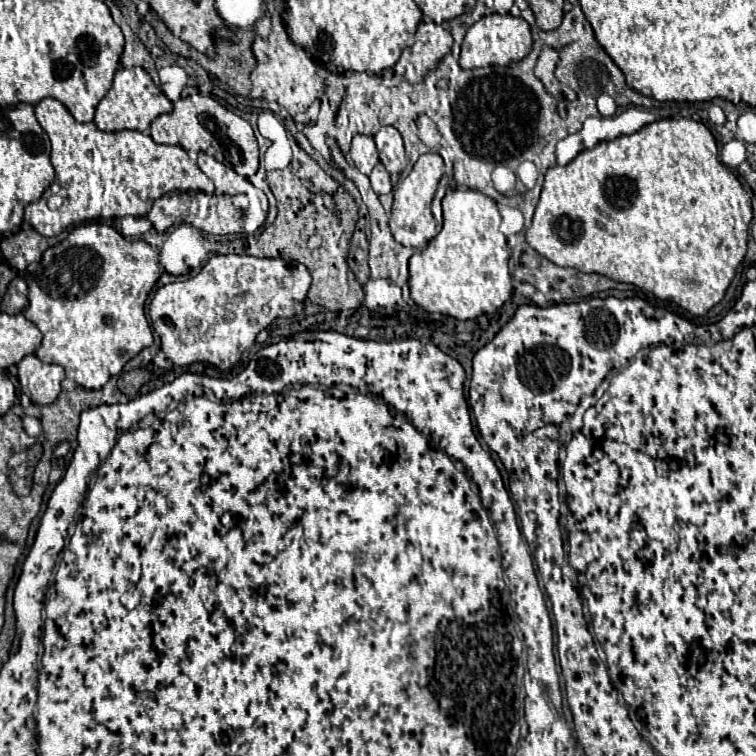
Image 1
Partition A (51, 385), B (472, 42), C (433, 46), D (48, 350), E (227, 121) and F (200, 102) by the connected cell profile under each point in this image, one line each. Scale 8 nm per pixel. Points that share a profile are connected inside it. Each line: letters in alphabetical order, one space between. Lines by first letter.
A
B
C
D
E F

